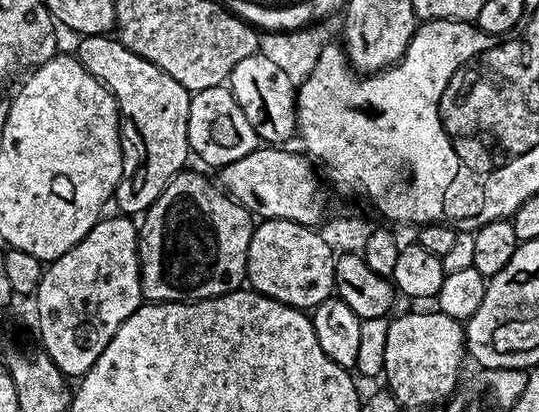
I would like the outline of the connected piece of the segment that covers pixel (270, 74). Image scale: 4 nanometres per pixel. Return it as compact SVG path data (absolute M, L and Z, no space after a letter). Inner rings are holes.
M262 53L246 56L246 60L238 60L228 77L227 87L232 91L238 107L246 114L259 141L264 144L284 144L288 137L297 133L296 96L298 86L284 68L270 60Z

